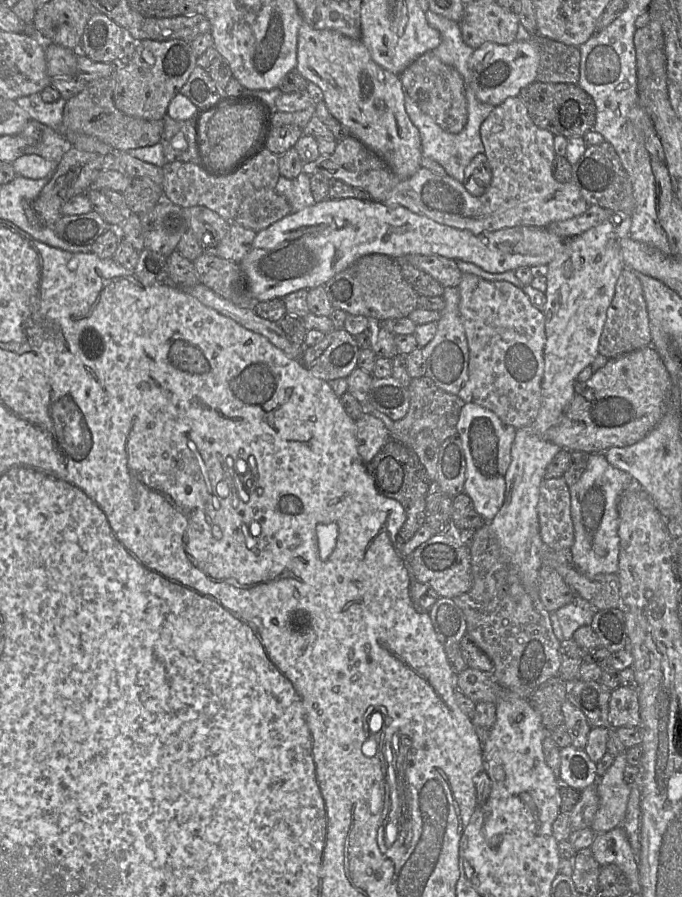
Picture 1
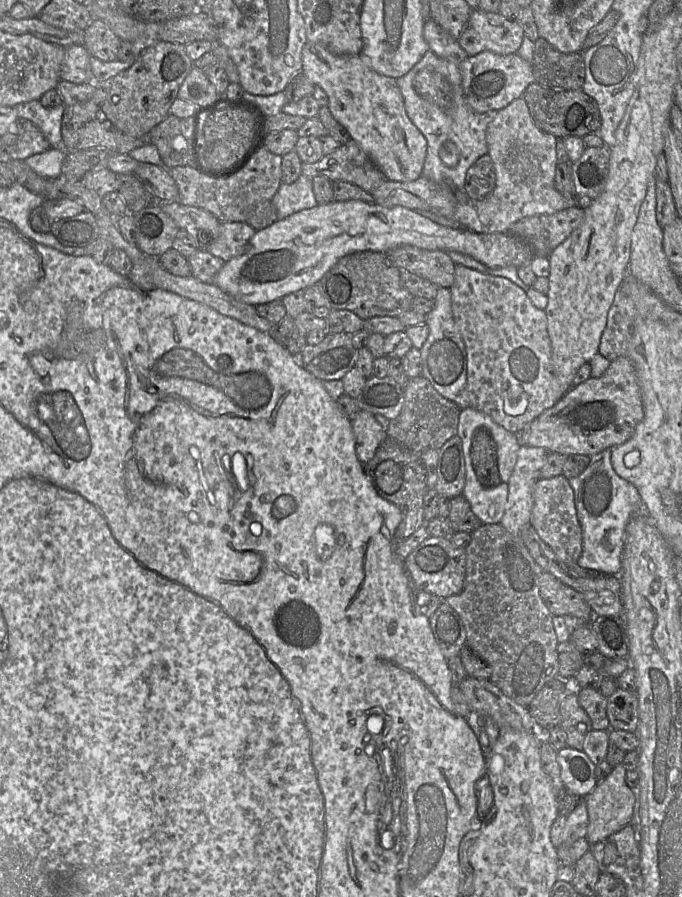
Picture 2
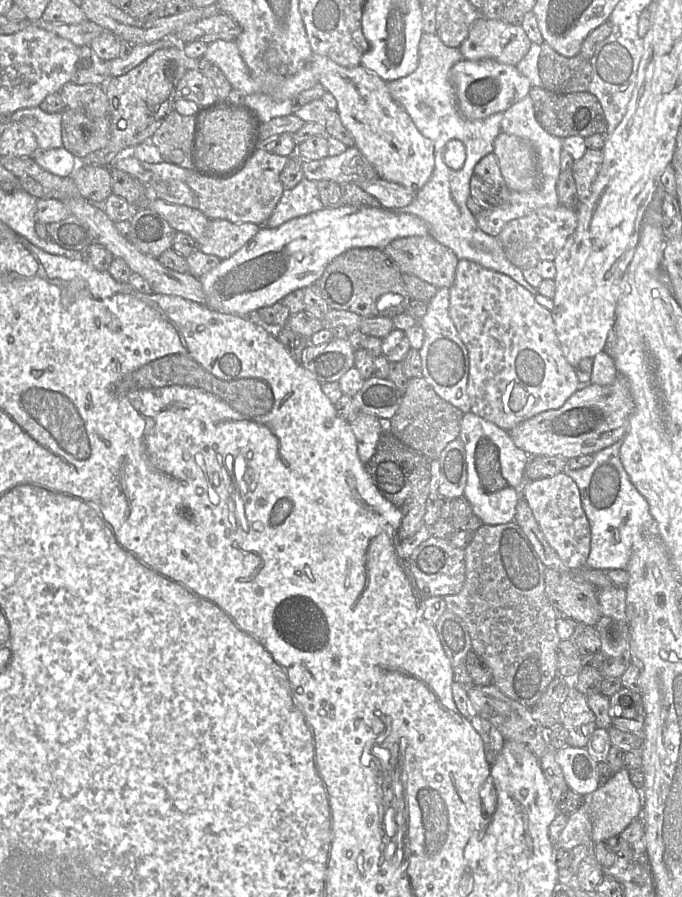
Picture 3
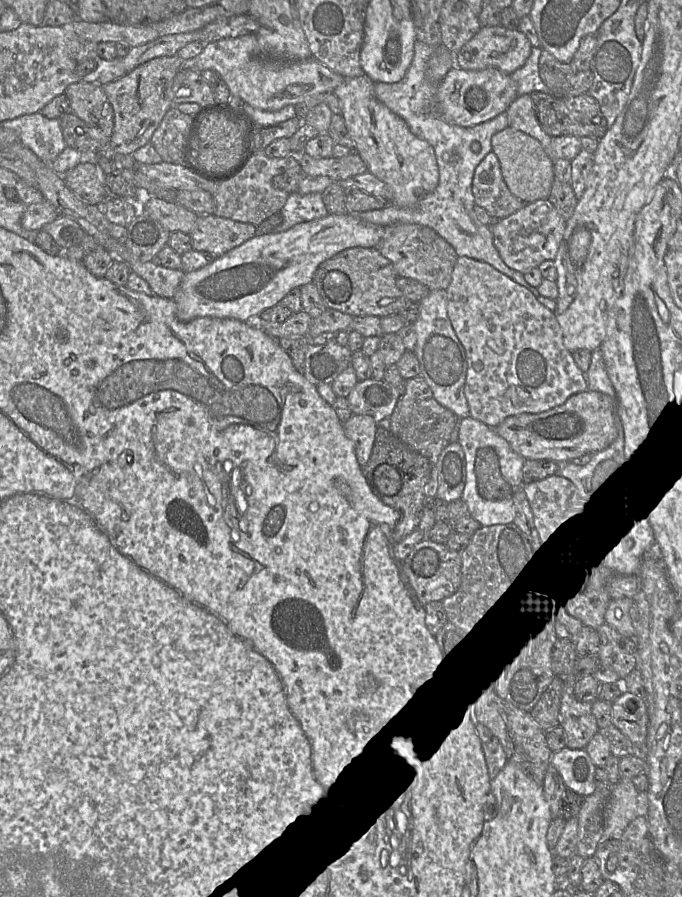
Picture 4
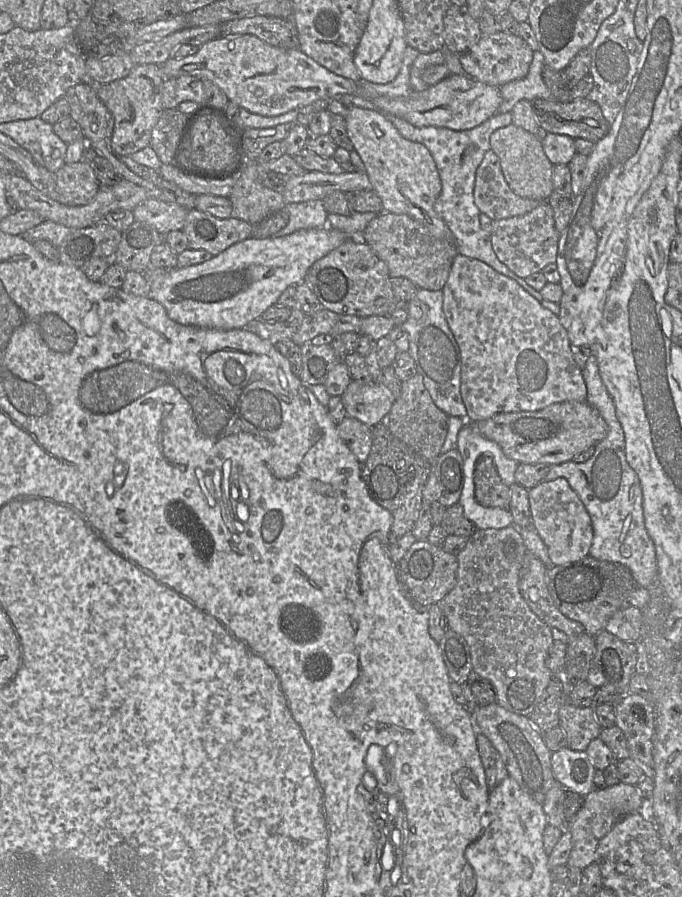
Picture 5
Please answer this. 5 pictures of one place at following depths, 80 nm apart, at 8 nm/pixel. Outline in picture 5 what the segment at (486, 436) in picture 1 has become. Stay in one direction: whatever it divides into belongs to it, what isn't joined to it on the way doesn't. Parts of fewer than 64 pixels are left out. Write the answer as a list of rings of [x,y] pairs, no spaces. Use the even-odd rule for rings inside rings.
[[[492,456],[477,458],[474,470],[475,500],[484,507],[510,509],[511,492],[500,478]]]

